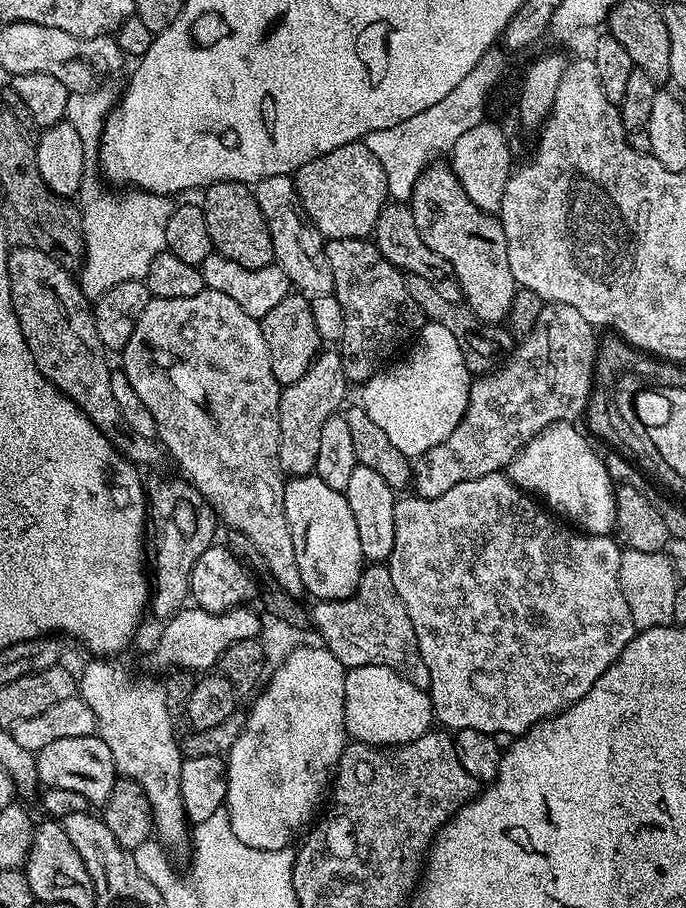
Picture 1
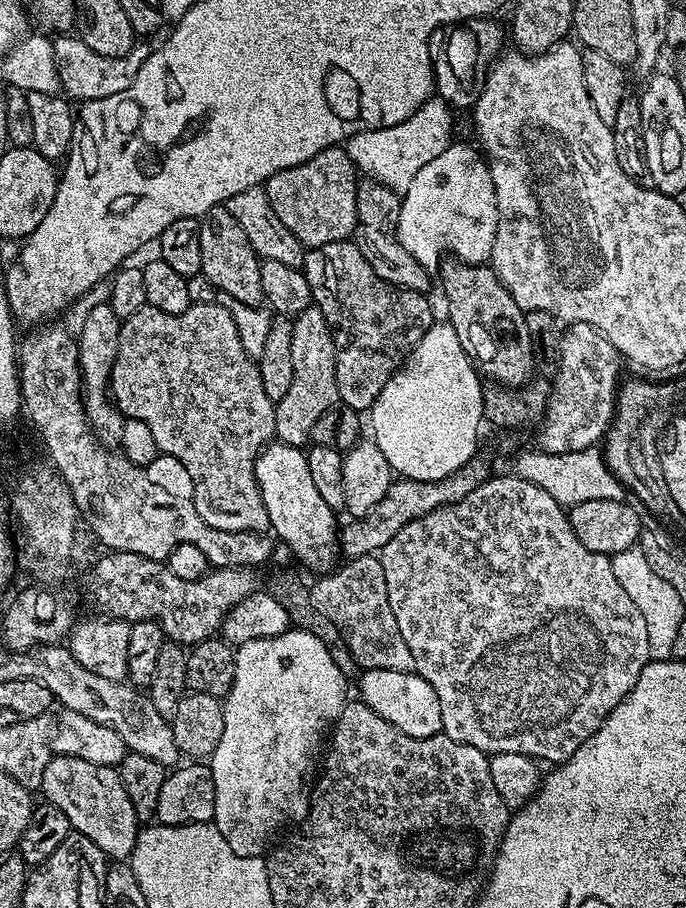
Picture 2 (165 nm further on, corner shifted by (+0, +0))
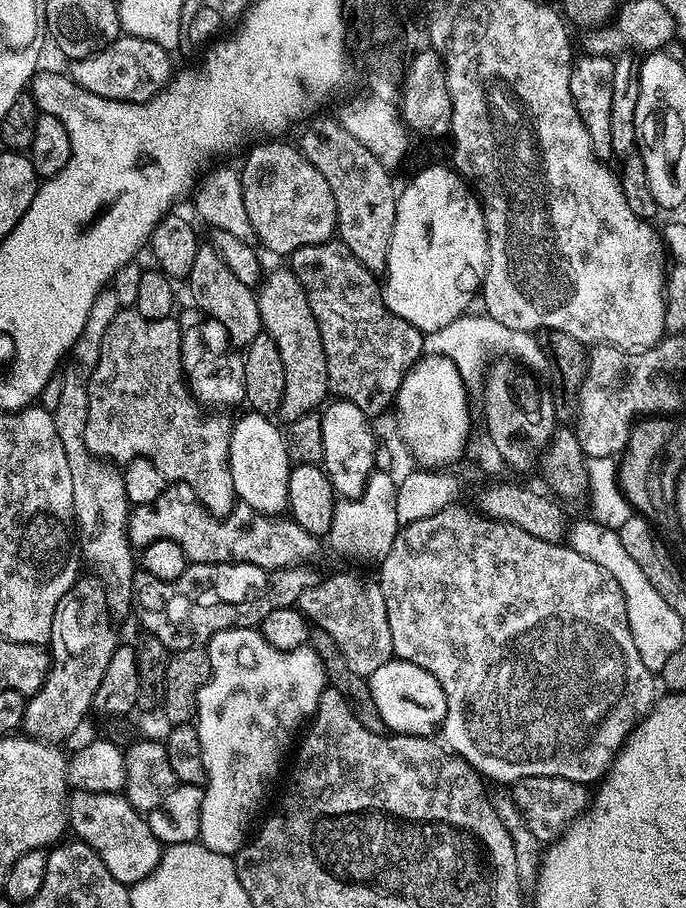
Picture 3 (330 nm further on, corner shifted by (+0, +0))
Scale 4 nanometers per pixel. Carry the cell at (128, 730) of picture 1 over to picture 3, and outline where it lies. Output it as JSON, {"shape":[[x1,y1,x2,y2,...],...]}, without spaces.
{"shape":[[110,290,102,291,94,298,94,306,90,306,90,318,86,318,86,326,82,326,82,334,72,348,70,359,63,369,64,381,60,384,60,393,56,396,54,419,58,438,62,438,62,450,66,450,66,462,70,462,70,483,74,486,74,514,78,529,78,543,85,561,92,563,91,571,100,577,106,590,108,607,113,613,120,614,134,604,132,590,132,552,134,546,128,541,128,514,130,505,126,498,123,471,101,457,93,456,86,446,86,414,90,406,88,397,88,380,92,376,94,366,102,350,102,338,106,338,106,330,110,330,110,322,120,313,122,305,118,302,118,294]]}

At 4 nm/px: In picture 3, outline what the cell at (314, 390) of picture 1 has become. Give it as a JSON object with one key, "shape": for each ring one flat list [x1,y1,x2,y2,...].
{"shape":[[291,267,276,268,261,279,256,301,260,311,260,327,274,338,282,354,282,366,286,370,286,390,282,394,279,419,291,422,316,412,330,396,326,350,322,350,322,334,318,330,314,310,310,310,306,290,302,290,302,282,298,282]]}

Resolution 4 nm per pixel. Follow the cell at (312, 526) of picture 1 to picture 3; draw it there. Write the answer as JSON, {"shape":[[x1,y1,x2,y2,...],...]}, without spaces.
{"shape":[[260,412,245,413,233,423,230,438,230,476,234,478,236,498,263,516,276,518,287,509,288,483,294,465,288,457,281,425]]}

